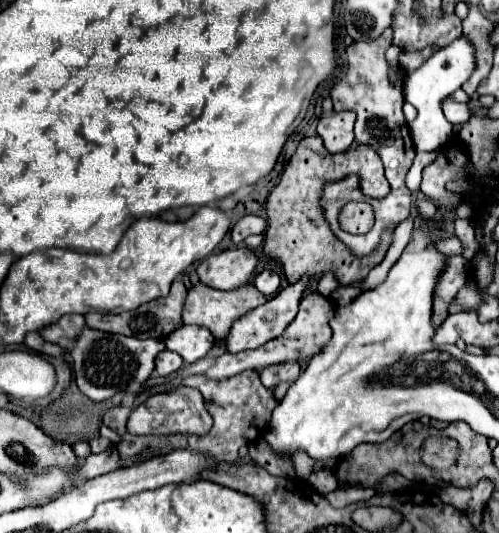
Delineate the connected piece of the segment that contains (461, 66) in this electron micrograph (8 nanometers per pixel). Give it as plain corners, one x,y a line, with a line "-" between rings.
461,37
459,41
453,41
453,45
435,51
417,71
411,71
405,75
404,99
409,101
421,115
421,125
409,125
417,151
433,151
437,147
443,147
453,137
453,125
445,119
439,103
447,95
457,91
469,79
473,69
475,69
475,51
471,43
465,37

